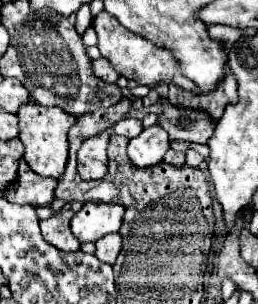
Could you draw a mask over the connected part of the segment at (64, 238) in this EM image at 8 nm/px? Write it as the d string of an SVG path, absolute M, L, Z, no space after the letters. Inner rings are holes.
M62 209L58 213L54 213L50 219L44 219L40 221L40 231L42 231L42 237L62 249L62 251L78 251L80 249L80 241L72 235L70 231L70 219L72 219L74 211L70 209Z

